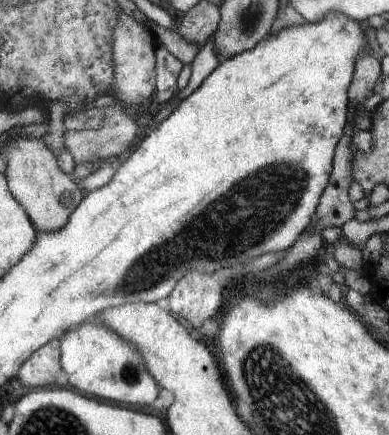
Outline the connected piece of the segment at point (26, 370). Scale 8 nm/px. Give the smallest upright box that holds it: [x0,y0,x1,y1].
[16,338,64,387]

